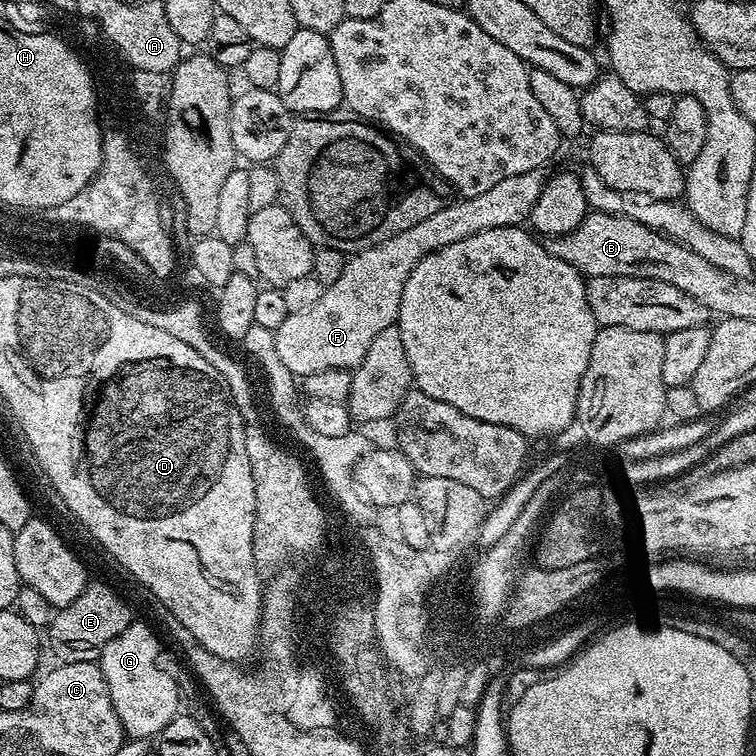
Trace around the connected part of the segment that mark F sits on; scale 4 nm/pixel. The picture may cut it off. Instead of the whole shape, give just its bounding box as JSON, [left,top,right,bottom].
[286,168,546,378]

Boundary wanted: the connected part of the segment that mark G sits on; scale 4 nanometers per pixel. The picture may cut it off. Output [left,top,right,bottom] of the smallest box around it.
[98,622,180,738]

